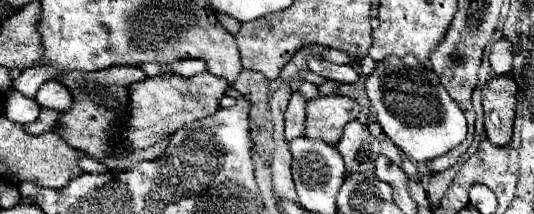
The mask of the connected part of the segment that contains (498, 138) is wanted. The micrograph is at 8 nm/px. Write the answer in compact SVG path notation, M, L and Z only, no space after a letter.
M494 76L482 90L486 136L498 148L508 146L512 140L516 90L518 86L510 76Z

